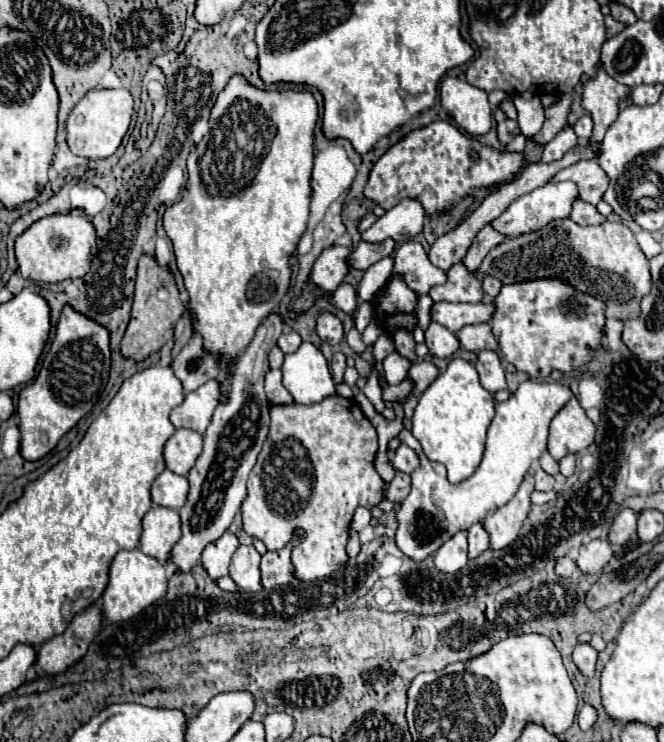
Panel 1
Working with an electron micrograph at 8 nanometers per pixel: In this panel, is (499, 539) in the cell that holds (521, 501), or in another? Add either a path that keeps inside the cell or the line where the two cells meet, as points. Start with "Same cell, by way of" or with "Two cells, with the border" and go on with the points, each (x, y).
Same cell, by way of (512, 520)

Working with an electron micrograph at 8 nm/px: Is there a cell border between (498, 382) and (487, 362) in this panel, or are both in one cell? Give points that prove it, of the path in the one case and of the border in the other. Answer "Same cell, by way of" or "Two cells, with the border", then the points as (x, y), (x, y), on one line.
Same cell, by way of (496, 371)

